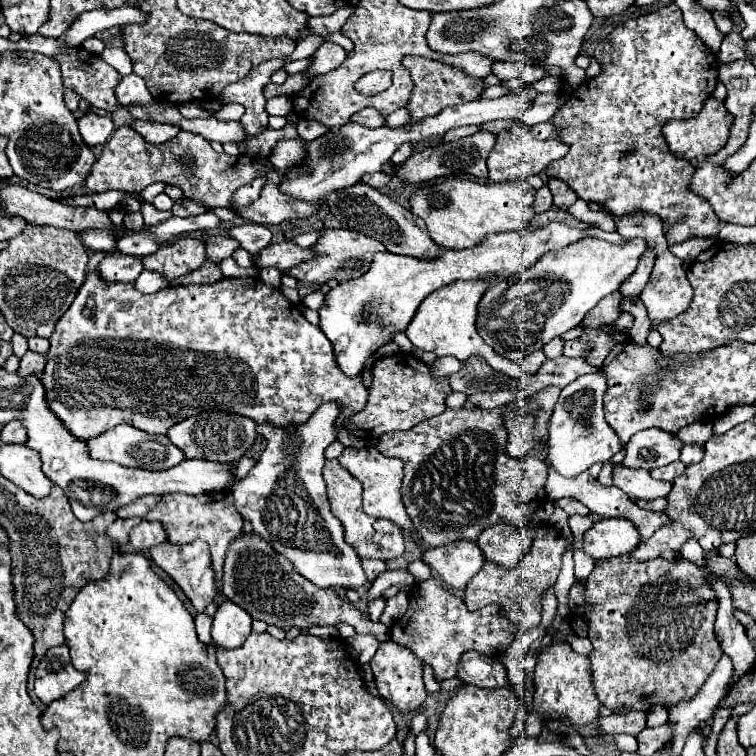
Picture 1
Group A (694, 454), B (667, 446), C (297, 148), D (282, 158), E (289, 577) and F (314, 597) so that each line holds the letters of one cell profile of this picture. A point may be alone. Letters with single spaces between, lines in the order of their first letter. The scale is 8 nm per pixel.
A
B
C D
E F

